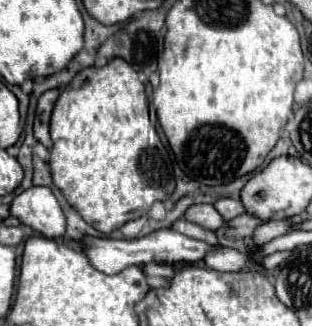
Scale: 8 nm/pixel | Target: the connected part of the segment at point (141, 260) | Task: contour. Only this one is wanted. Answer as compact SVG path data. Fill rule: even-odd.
M159 229L153 231L145 237L139 239L99 239L99 237L85 237L83 239L83 251L87 253L91 265L107 275L117 275L121 273L125 267L131 265L147 265L147 263L197 263L201 259L205 259L207 251L215 251L221 245L211 245L207 241L201 239L191 239L183 233L177 233L173 229Z

